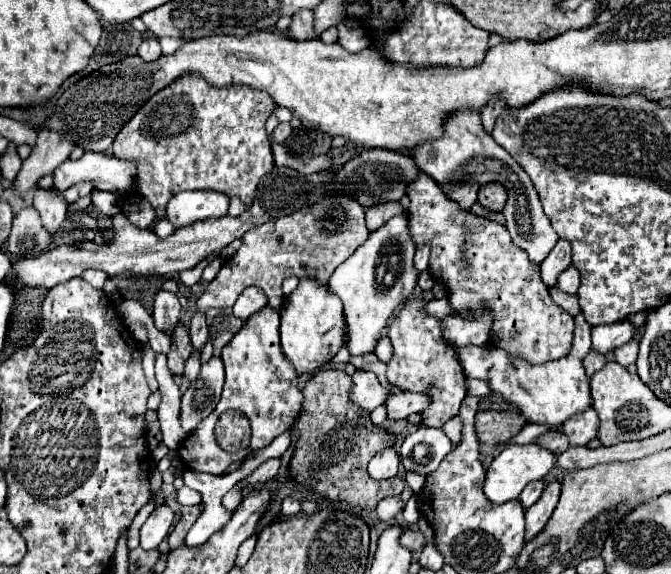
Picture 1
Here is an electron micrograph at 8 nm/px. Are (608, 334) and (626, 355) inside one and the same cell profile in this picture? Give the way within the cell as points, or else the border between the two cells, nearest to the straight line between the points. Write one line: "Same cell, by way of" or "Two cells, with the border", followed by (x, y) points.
Two cells, with the border (614, 352), (616, 349), (618, 349), (618, 347), (625, 345), (626, 343), (628, 343), (628, 341), (631, 341), (634, 338), (637, 328)

